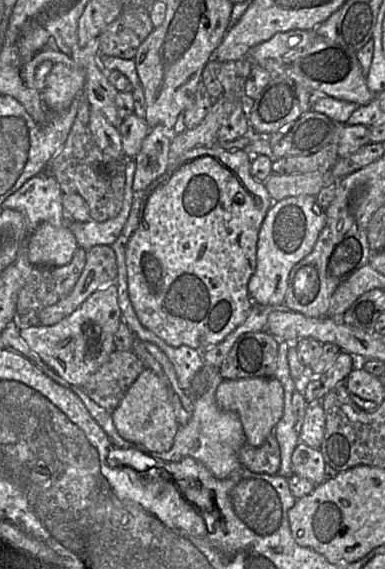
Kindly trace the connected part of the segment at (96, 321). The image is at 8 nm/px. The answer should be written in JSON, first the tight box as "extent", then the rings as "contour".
{"extent":[20,283,122,387],"contour":[[[115,283],[105,285],[93,292],[75,311],[60,322],[51,325],[37,325],[20,328],[20,336],[29,348],[54,372],[70,384],[82,387],[89,377],[95,373],[116,350],[114,336],[122,322],[122,314],[118,304],[118,291]]]}

